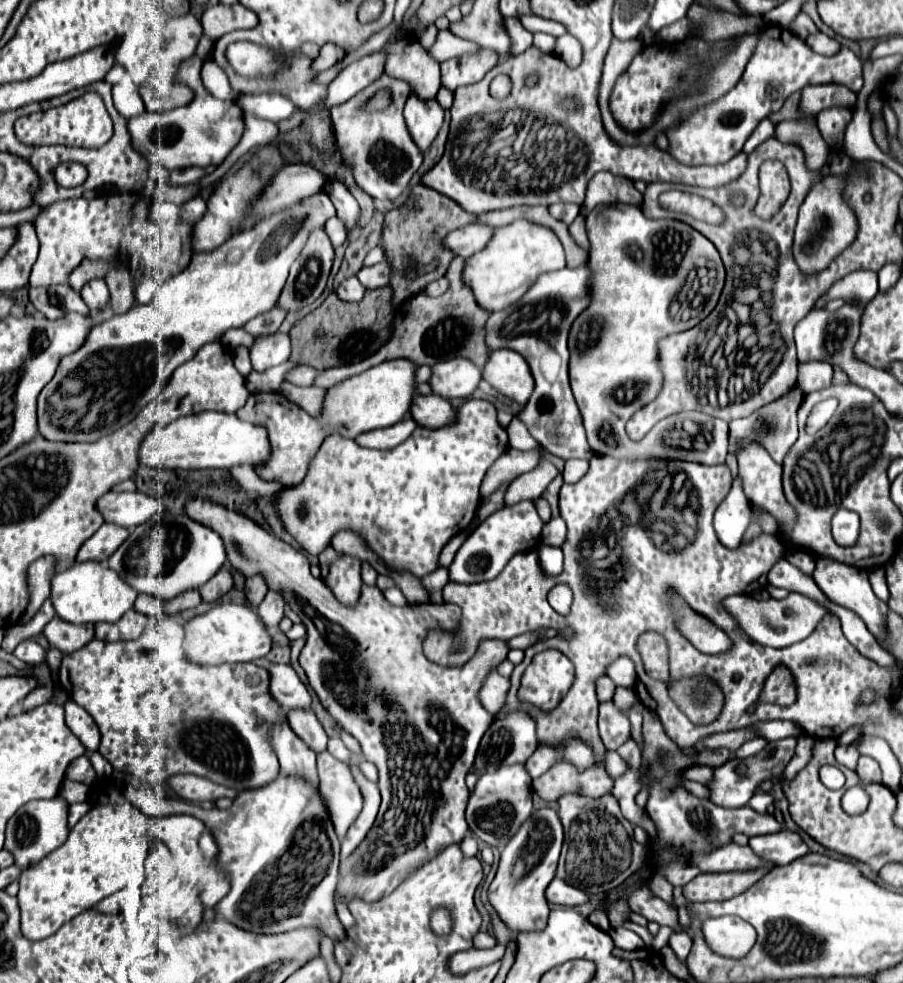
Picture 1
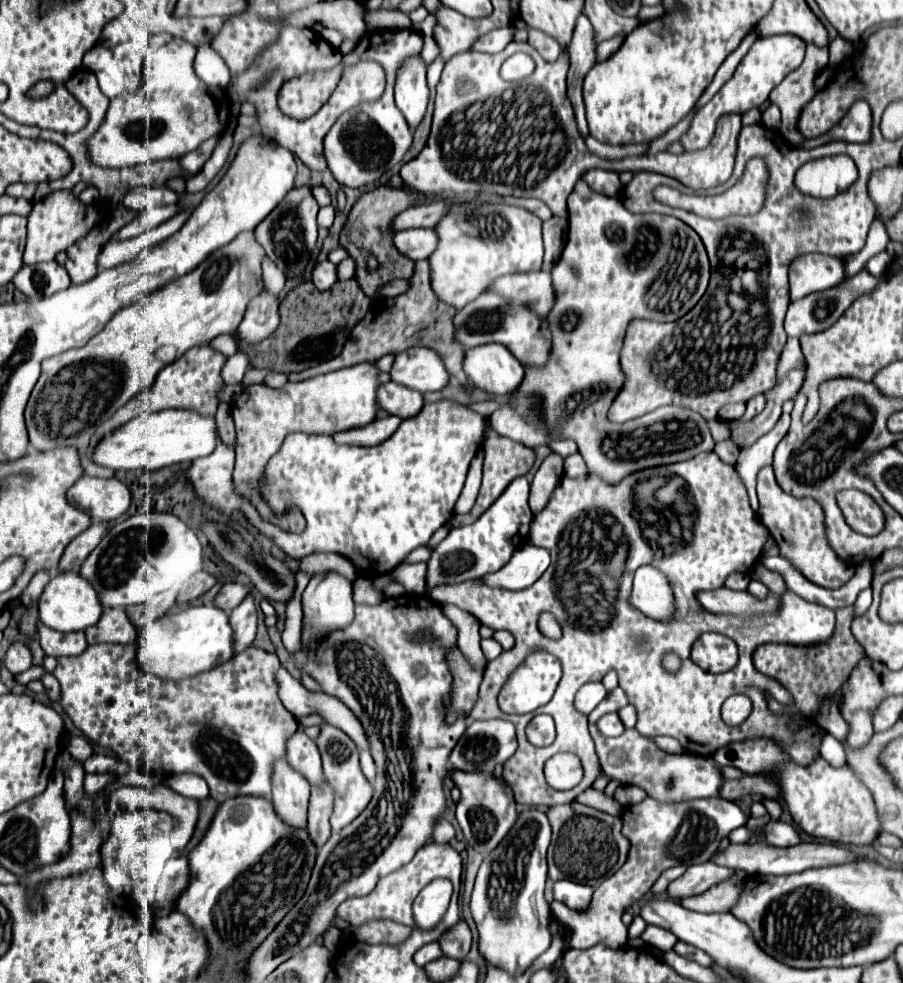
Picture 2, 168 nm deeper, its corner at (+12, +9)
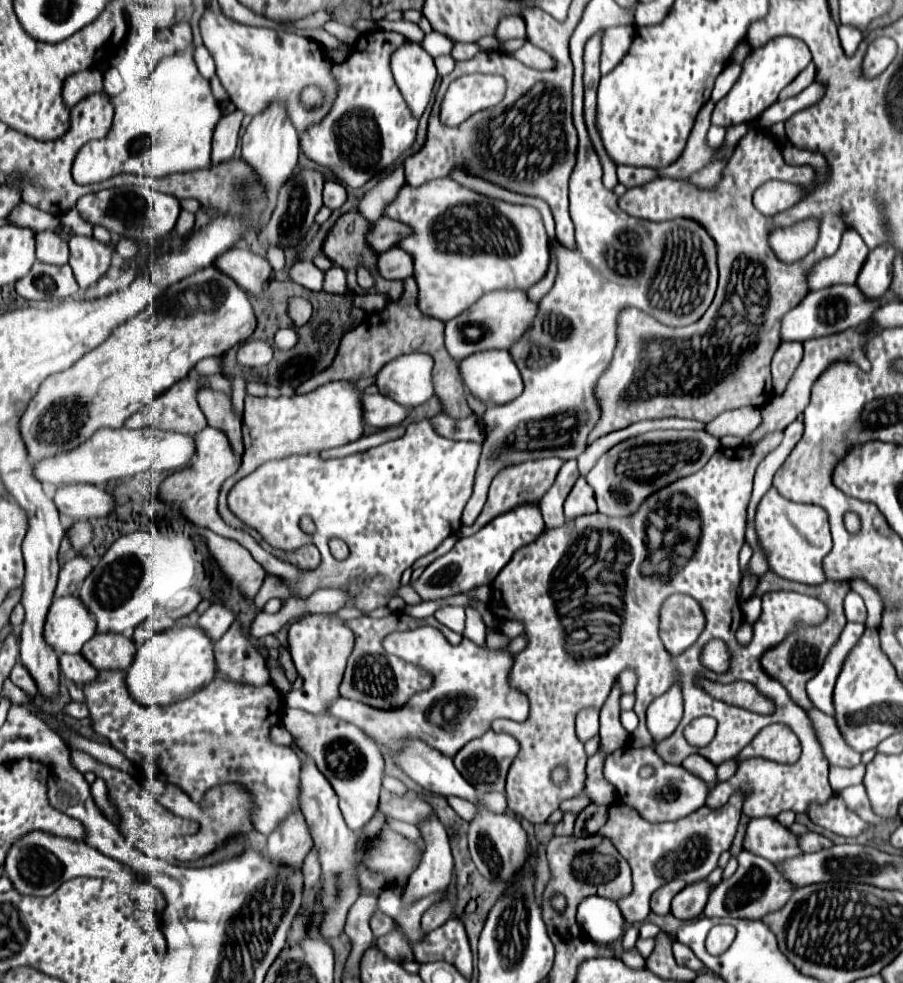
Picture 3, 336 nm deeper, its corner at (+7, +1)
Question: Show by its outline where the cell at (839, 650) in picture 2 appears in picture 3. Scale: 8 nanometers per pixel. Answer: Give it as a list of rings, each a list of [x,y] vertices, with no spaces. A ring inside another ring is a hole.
[[[765,573],[759,583],[757,583],[757,589],[753,593],[753,597],[759,597],[763,593],[770,591],[797,591],[803,595],[809,595],[809,597],[817,597],[819,601],[825,603],[825,607],[829,609],[829,617],[821,623],[821,625],[815,625],[813,629],[797,629],[797,633],[789,633],[789,637],[785,637],[785,641],[781,641],[779,645],[775,645],[773,649],[769,649],[763,659],[761,659],[761,665],[763,669],[775,677],[791,695],[791,699],[803,707],[807,711],[807,707],[811,705],[809,697],[807,697],[807,691],[805,691],[805,683],[815,677],[829,653],[829,649],[833,647],[833,643],[839,639],[847,619],[845,619],[845,613],[843,613],[843,599],[845,595],[851,591],[849,583],[847,581],[825,581],[825,585],[805,585],[805,583],[797,583],[797,581],[785,581],[783,577],[777,577],[775,573]]]

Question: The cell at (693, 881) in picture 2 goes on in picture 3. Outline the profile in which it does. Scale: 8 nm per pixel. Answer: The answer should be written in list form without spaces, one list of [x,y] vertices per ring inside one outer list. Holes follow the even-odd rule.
[[[699,881],[693,885],[687,885],[683,891],[679,891],[673,897],[671,903],[671,913],[681,919],[681,921],[691,921],[697,919],[703,913],[703,907],[707,903],[709,897],[709,883],[707,881]]]

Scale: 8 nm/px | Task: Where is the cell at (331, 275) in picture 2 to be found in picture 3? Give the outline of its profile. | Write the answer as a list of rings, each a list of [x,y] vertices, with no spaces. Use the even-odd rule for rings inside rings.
[[[299,259],[289,269],[289,275],[293,281],[297,281],[299,285],[303,285],[311,291],[321,291],[321,287],[323,287],[323,271],[319,271],[311,261]]]

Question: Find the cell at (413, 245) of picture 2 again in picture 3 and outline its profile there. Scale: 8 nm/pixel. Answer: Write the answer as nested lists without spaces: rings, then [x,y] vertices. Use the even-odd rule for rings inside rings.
[[[393,247],[379,255],[377,269],[383,279],[391,279],[391,281],[401,279],[403,281],[405,277],[413,275],[413,257],[409,253],[405,253],[403,249]]]

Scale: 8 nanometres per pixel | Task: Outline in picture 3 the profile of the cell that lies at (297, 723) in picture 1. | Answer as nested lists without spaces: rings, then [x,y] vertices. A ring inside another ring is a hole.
[[[309,757],[301,765],[301,811],[309,825],[309,835],[313,837],[313,849],[317,849],[321,863],[321,893],[317,897],[317,913],[323,917],[323,923],[319,933],[325,941],[333,941],[343,933],[347,913],[361,895],[361,889],[357,889],[357,877],[353,877],[353,873],[357,873],[359,835],[347,829],[337,805],[337,793]]]

